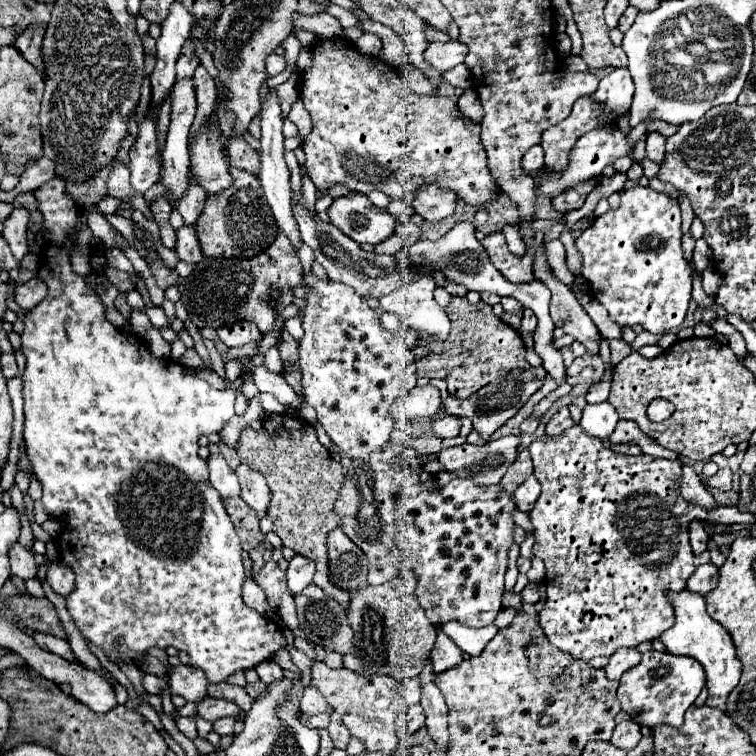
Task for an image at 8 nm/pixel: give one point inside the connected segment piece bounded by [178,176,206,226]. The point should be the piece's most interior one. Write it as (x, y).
(190, 209)

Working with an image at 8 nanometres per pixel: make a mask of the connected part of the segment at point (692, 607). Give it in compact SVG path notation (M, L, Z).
M682 590L680 594L668 594L668 598L674 606L676 622L670 630L666 630L660 636L660 640L664 642L664 646L668 648L670 654L690 656L704 666L706 688L708 688L706 706L726 712L726 698L736 688L736 684L740 680L740 672L742 672L742 664L736 658L736 646L734 646L730 634L720 624L716 624L714 618L710 618L710 614L706 612L704 596L688 594L688 590Z

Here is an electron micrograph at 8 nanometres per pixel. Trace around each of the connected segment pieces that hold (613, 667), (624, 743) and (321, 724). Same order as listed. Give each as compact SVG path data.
M620 648L612 658L610 664L604 668L610 680L618 680L624 672L628 672L634 664L642 660L642 654L636 648Z
M626 720L626 722L620 722L620 724L614 728L614 734L612 734L610 742L612 742L616 748L628 752L628 750L632 750L632 748L638 746L640 738L642 738L640 726L638 726L636 722L632 722L632 720Z
M302 714L300 722L308 728L314 728L314 730L322 730L322 728L328 728L328 722L330 722L330 716L328 714L318 714L318 716L306 716Z

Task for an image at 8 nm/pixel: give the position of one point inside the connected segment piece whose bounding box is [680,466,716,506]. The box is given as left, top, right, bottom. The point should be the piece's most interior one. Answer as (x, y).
(692, 490)

